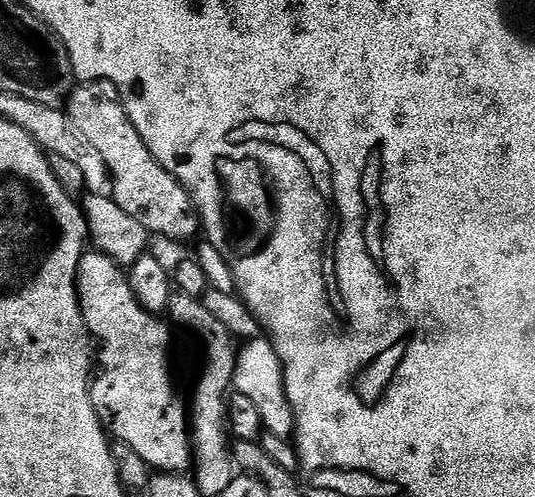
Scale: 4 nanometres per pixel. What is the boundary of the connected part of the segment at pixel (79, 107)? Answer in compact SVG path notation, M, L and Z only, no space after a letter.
M91 81L76 86L65 110L77 124L77 129L89 137L97 153L105 157L105 165L111 170L111 184L115 186L115 203L121 205L133 221L141 221L152 236L164 235L167 239L191 239L201 231L199 208L190 193L155 160L122 102L102 82Z

